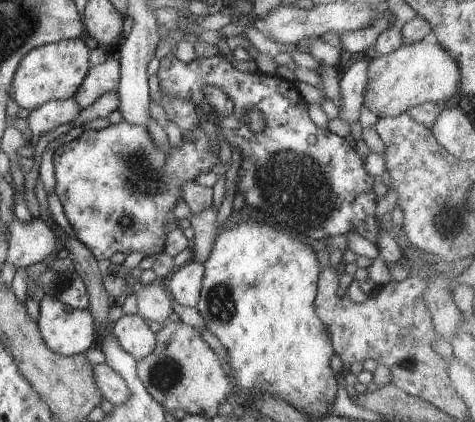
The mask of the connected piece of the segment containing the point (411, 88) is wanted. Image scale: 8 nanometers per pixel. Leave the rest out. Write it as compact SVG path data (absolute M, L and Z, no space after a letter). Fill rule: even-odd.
M431 34L412 45L404 44L388 55L371 54L366 75L363 105L380 118L398 117L426 102L447 103L459 91L459 65Z

